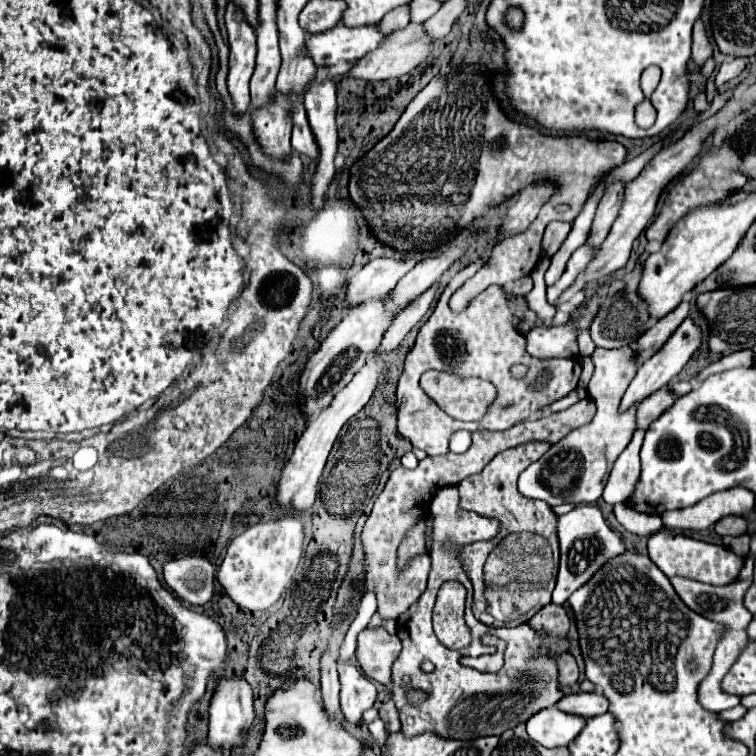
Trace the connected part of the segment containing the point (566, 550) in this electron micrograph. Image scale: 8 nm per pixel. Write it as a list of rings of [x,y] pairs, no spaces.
[[[576,505],[570,513],[562,515],[558,519],[558,539],[560,539],[560,571],[552,601],[560,605],[564,605],[578,587],[588,583],[592,575],[598,569],[602,569],[602,565],[606,565],[608,559],[624,553],[622,539],[608,527],[600,507],[596,505]]]

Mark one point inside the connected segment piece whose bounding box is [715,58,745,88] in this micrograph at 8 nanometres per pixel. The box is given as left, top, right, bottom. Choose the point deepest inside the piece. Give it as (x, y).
(728, 71)

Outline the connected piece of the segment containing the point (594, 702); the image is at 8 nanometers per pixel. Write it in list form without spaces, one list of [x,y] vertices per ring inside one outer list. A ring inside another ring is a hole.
[[[572,693],[572,695],[566,695],[562,697],[558,703],[556,703],[558,709],[566,711],[566,713],[572,713],[572,715],[582,715],[582,717],[596,717],[596,715],[602,715],[608,711],[608,701],[604,699],[602,693]]]

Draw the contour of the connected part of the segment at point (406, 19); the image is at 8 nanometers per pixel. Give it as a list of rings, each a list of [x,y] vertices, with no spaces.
[[[408,3],[402,7],[392,9],[388,15],[384,15],[384,19],[380,21],[380,29],[384,27],[384,31],[394,31],[394,29],[404,29],[410,23],[410,7]]]

